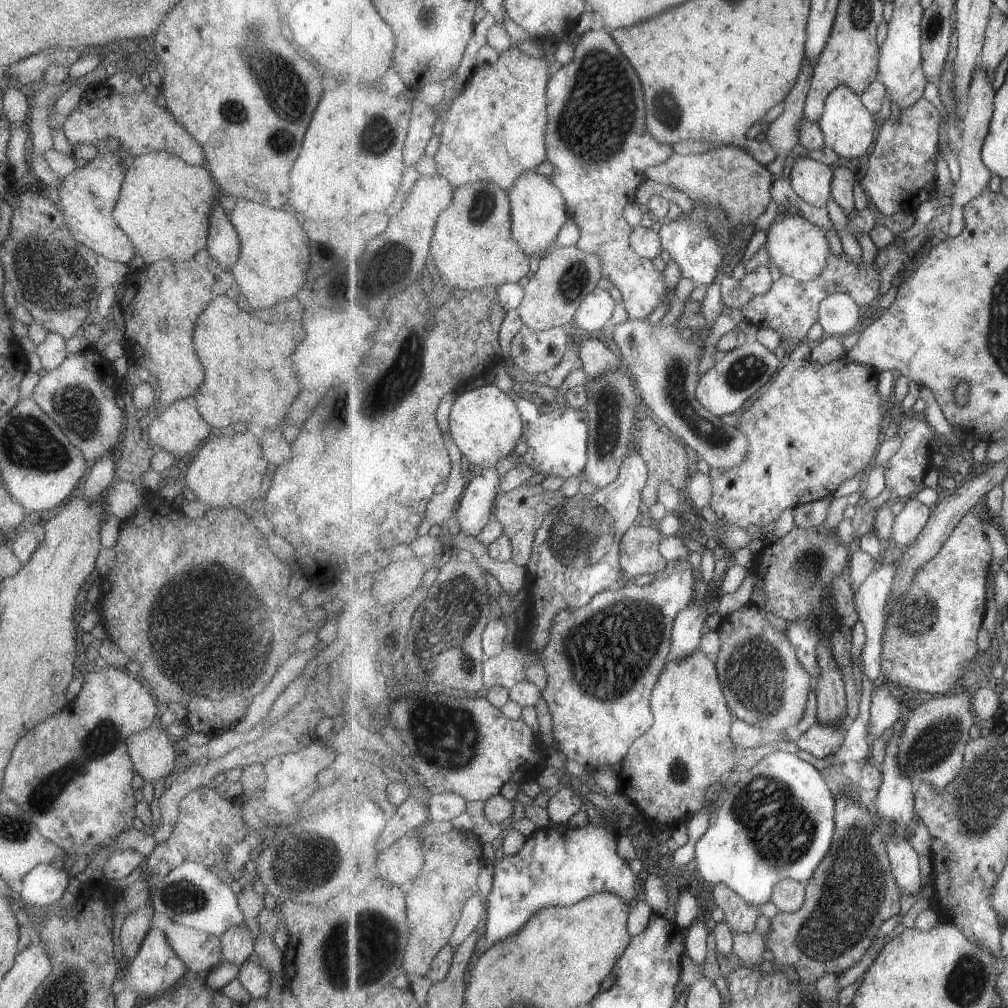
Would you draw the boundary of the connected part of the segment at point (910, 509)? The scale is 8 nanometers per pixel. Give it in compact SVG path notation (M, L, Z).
M910 498L896 516L892 540L901 546L911 546L927 527L934 508Z

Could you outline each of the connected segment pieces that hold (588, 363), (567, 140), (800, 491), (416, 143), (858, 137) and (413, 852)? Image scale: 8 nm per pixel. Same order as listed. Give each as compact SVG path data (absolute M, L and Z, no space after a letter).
M601 334L586 335L586 339L578 346L584 363L581 369L587 376L586 384L591 380L597 380L597 376L603 376L605 372L619 370L621 360L603 342Z
M604 29L587 32L576 48L574 60L563 65L547 86L547 162L557 170L551 180L563 192L568 215L581 230L577 248L599 256L602 276L620 291L629 318L646 320L663 300L673 300L673 290L667 288L665 274L631 247L634 227L625 217L625 208L629 202L636 202L635 192L646 180L647 168L669 160L674 155L673 146L659 142L649 132L641 78L611 33L607 34Z
M847 357L830 364L818 364L812 360L786 359L774 376L773 384L758 397L744 413L740 413L739 427L749 438L749 454L740 468L721 472L710 469L713 484L711 509L717 519L743 530L748 526L765 527L787 508L795 509L835 494L839 486L859 472L868 471L871 458L883 438L886 421L896 404L887 401L883 407L879 396L879 371L865 364L857 364Z
M417 100L413 106L413 120L406 141L405 164L417 166L424 157L427 144L433 137L433 126L437 120L435 108Z
M841 84L827 98L825 112L820 122L825 134L826 146L831 148L838 157L849 160L869 153L879 138L878 124L875 123L875 119L875 115L871 114L863 104L862 96L858 96L849 86Z
M403 836L389 846L377 860L381 876L397 886L413 882L425 864L422 842L417 836Z

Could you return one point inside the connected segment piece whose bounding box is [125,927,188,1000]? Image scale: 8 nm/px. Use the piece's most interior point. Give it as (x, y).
(155, 969)

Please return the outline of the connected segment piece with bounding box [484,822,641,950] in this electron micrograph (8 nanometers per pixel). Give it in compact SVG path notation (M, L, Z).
M567 823L553 825L546 829L536 830L528 838L522 849L512 856L504 856L501 862L496 864L496 876L491 895L487 898L487 916L485 921L485 948L488 950L498 942L507 940L509 936L515 936L517 930L523 930L527 922L541 912L543 908L555 906L555 904L577 904L581 900L595 894L611 892L619 898L623 898L627 904L634 904L634 899L641 893L637 873L631 870L629 861L624 860L618 852L620 834L612 827L604 824L591 824L583 828L572 828Z

